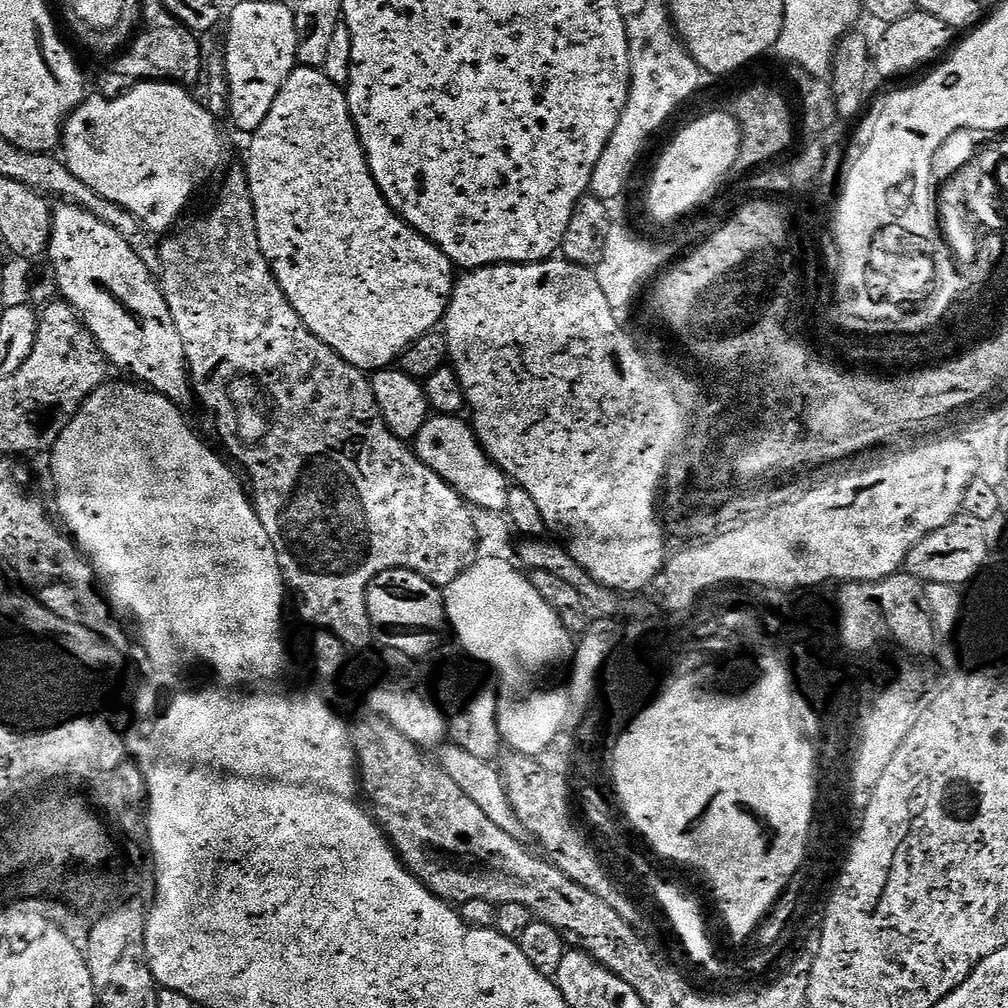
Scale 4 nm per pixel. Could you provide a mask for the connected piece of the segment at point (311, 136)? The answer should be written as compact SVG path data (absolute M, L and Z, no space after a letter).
M298 66L290 74L290 78L286 78L282 90L278 90L278 98L274 98L274 106L270 106L270 114L266 114L266 122L262 122L262 126L258 126L258 130L251 133L250 140L252 145L248 148L246 171L248 191L252 194L252 205L256 211L258 242L286 298L292 303L302 322L306 322L309 330L322 342L326 342L326 346L330 346L330 350L337 352L350 366L360 369L365 374L393 367L409 346L418 342L427 332L437 331L443 325L456 289L458 272L450 257L437 244L427 240L418 229L411 228L388 205L387 198L372 177L356 123L352 120L352 111L348 105L345 89L334 83L319 68Z

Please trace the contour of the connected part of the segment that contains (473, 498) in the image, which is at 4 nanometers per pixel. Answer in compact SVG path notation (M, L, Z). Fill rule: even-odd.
M436 414L427 420L420 433L414 437L416 456L433 468L467 504L472 505L473 509L499 514L507 513L510 506L510 490L513 485L510 483L508 475L488 456L488 451L481 444L475 427L469 421L467 424L466 421L460 419L464 418L456 414Z

